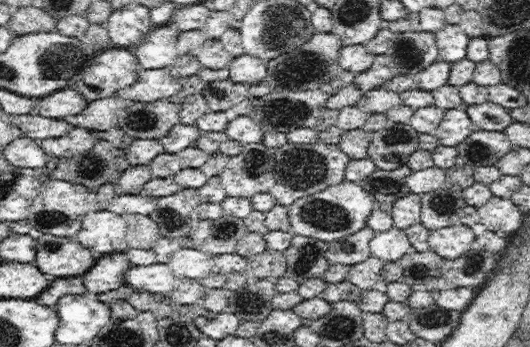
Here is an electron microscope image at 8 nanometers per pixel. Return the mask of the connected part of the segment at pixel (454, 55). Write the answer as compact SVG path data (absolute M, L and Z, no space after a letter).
M447 24L435 32L439 60L453 63L467 58L467 44L469 36L458 24Z

